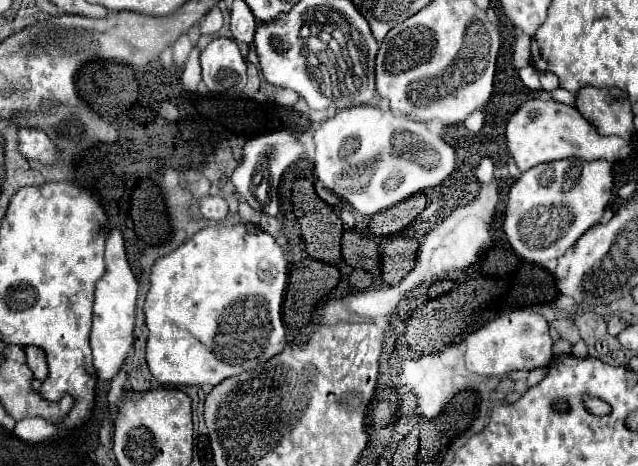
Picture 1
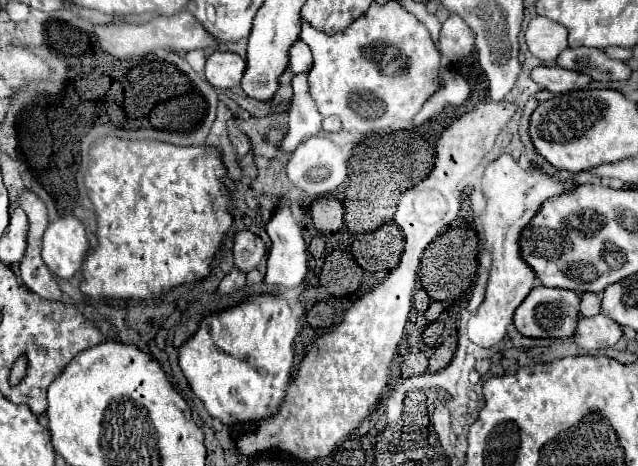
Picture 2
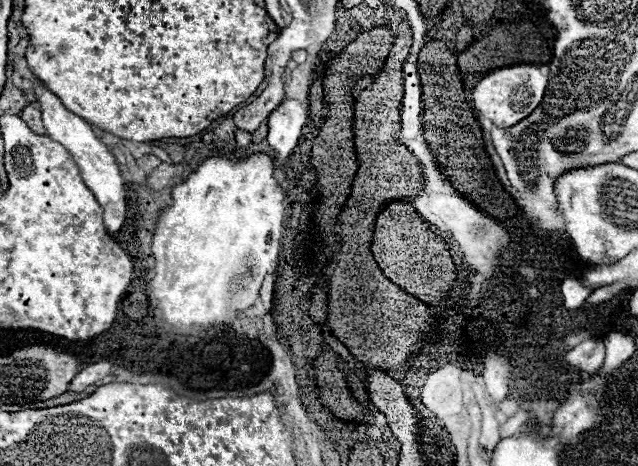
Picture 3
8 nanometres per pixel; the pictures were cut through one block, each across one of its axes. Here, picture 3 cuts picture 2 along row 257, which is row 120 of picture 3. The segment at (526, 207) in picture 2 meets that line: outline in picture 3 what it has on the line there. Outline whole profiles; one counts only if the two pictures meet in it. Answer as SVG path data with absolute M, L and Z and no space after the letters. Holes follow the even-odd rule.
M514 66L514 68L502 68L498 72L488 74L478 82L474 88L474 106L476 110L492 120L500 128L510 128L518 124L522 118L532 114L532 110L542 102L544 90L548 84L548 74L540 66Z

